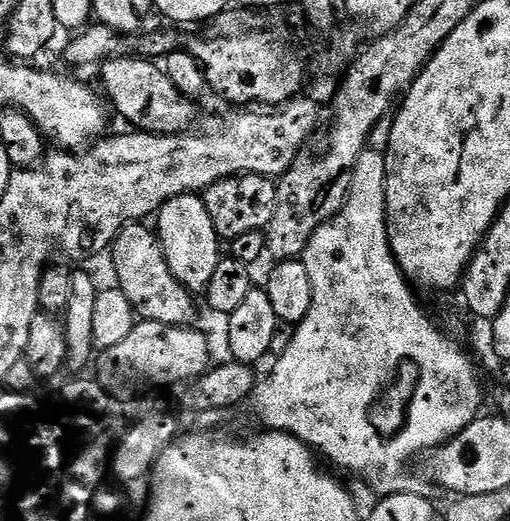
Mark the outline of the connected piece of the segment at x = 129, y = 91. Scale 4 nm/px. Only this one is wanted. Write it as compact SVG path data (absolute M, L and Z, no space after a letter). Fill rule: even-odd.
M138 54L122 56L112 60L104 60L101 65L103 71L103 88L107 91L106 99L111 99L110 107L120 112L131 123L135 130L154 132L157 136L178 136L192 127L195 120L196 101L190 96L181 94L177 86L167 77L166 71L159 68L154 59L144 58ZM143 100L147 100L147 109L143 112Z

